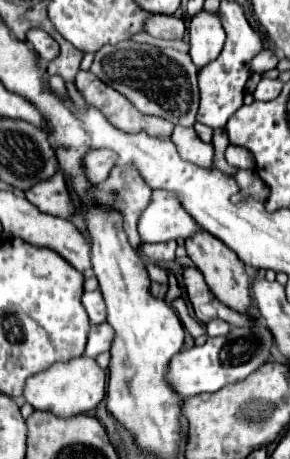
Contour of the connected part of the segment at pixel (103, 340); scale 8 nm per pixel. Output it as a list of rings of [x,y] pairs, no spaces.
[[[108,323],[92,325],[88,333],[88,345],[86,345],[84,355],[96,357],[102,351],[108,351],[110,347],[112,347],[112,327],[108,327]]]

